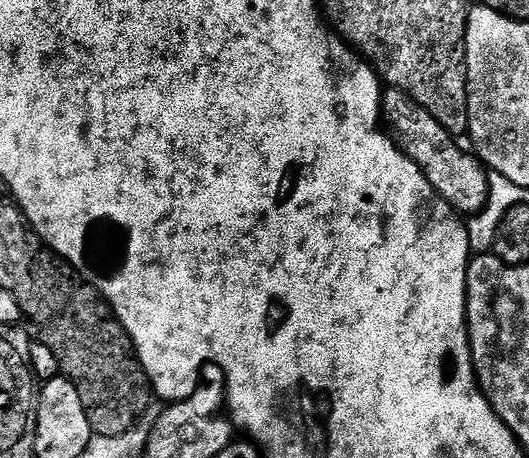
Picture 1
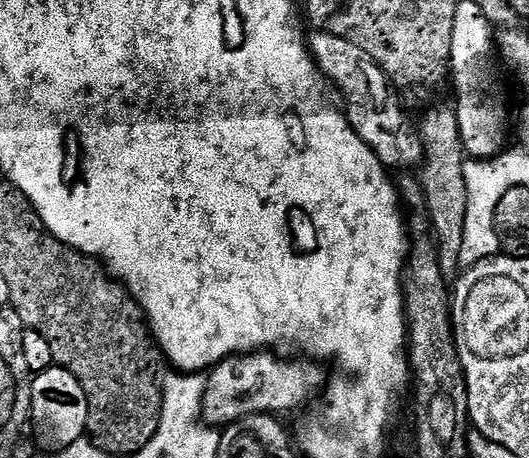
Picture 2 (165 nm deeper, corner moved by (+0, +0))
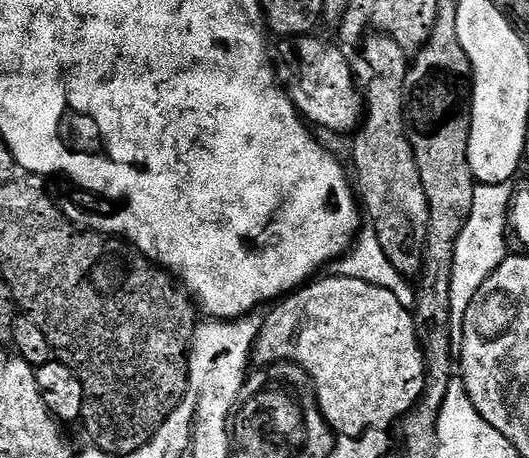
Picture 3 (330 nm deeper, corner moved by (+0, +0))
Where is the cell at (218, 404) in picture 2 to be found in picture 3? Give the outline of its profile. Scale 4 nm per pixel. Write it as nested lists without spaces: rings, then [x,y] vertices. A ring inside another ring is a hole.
[[[329,274],[325,280],[320,279],[313,279],[311,282],[297,288],[295,292],[288,293],[279,303],[267,309],[267,311],[269,310],[268,317],[266,315],[263,317],[260,333],[256,339],[255,363],[260,366],[267,366],[281,362],[291,362],[297,364],[299,368],[304,368],[308,379],[312,382],[316,400],[320,404],[320,413],[323,414],[324,421],[327,422],[328,427],[332,429],[337,437],[360,436],[372,428],[391,429],[392,423],[395,425],[415,404],[420,402],[424,392],[424,355],[420,349],[420,339],[416,333],[415,315],[409,308],[402,306],[402,302],[398,302],[398,298],[394,298],[394,294],[390,294],[390,290],[382,290],[382,286],[374,286],[370,282],[362,282],[358,278],[346,278],[335,274]]]

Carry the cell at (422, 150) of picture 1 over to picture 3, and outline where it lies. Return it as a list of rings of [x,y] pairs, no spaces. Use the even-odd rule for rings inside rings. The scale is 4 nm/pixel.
[[[319,35],[289,36],[279,41],[280,45],[274,48],[274,64],[278,69],[278,79],[284,85],[294,106],[300,111],[301,116],[309,125],[326,128],[330,132],[355,133],[360,126],[364,115],[364,97],[357,81],[354,79],[354,64],[348,56],[339,48],[339,43],[331,44],[328,40],[319,40]]]

